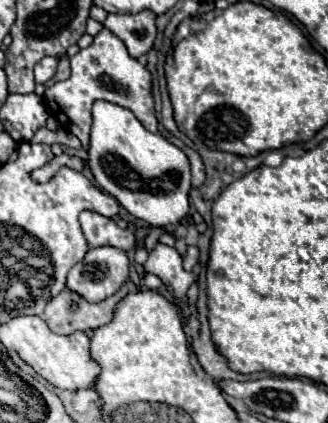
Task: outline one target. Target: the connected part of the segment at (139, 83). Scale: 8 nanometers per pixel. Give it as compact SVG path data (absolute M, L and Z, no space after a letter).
M102 28L102 32L98 36L94 36L94 42L88 48L74 54L70 58L70 70L72 70L70 78L46 88L44 98L46 98L50 116L54 116L64 130L68 128L82 142L84 150L88 150L88 146L90 146L92 104L96 100L106 100L106 102L118 104L122 108L128 108L130 112L134 112L134 116L138 116L138 120L142 120L142 124L146 124L146 128L150 128L150 132L162 134L166 140L174 142L178 148L182 148L182 152L186 152L190 166L192 166L192 188L200 188L206 182L206 168L204 168L200 154L196 150L188 148L176 136L158 128L158 120L154 114L154 98L152 98L152 74L148 72L146 64L132 58L128 54L124 42L118 40L110 30Z

